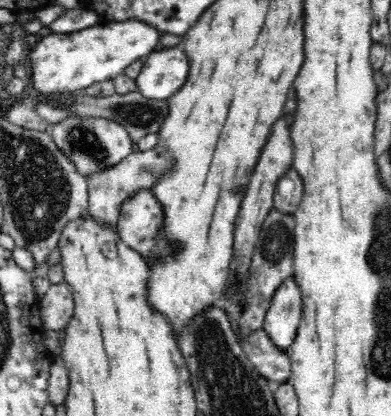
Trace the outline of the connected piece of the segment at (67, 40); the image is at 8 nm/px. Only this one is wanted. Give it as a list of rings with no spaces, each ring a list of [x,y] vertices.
[[[111,22],[111,24],[101,23],[101,26],[95,25],[75,32],[75,34],[51,33],[43,36],[39,41],[32,41],[31,50],[29,50],[27,68],[33,82],[33,88],[47,96],[52,94],[54,98],[61,99],[69,94],[80,93],[92,84],[112,81],[119,76],[135,58],[151,54],[159,42],[160,33],[153,30],[150,26],[143,26],[141,22]]]

